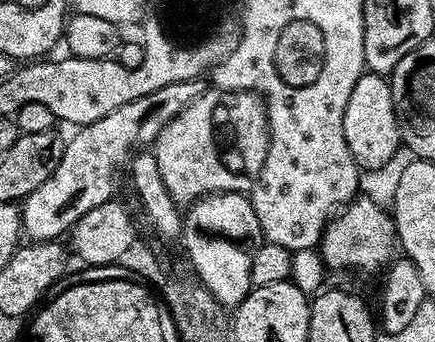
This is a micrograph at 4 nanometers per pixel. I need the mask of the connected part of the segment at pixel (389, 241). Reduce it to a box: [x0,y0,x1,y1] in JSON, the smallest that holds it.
[321,195,397,273]

